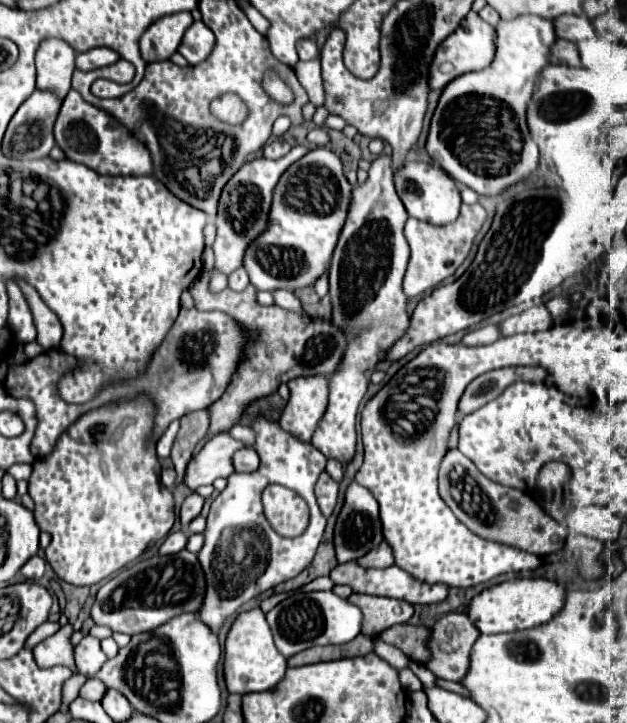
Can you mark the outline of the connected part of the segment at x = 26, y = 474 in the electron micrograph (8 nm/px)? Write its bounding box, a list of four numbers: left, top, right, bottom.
[8,463,32,481]

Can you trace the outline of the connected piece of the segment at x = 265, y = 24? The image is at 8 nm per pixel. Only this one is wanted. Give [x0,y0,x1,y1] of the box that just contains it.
[244,6,270,35]

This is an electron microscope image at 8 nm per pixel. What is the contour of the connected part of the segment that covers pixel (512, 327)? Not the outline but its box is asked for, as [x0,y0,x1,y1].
[498,304,552,337]

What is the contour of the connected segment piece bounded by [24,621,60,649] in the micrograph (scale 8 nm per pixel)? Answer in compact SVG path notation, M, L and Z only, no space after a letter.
M46 621L46 623L42 623L30 637L28 637L28 641L24 643L24 647L26 649L32 649L32 647L36 647L40 641L44 641L44 639L48 639L50 635L54 635L56 631L60 629L60 623L50 623L50 621Z

